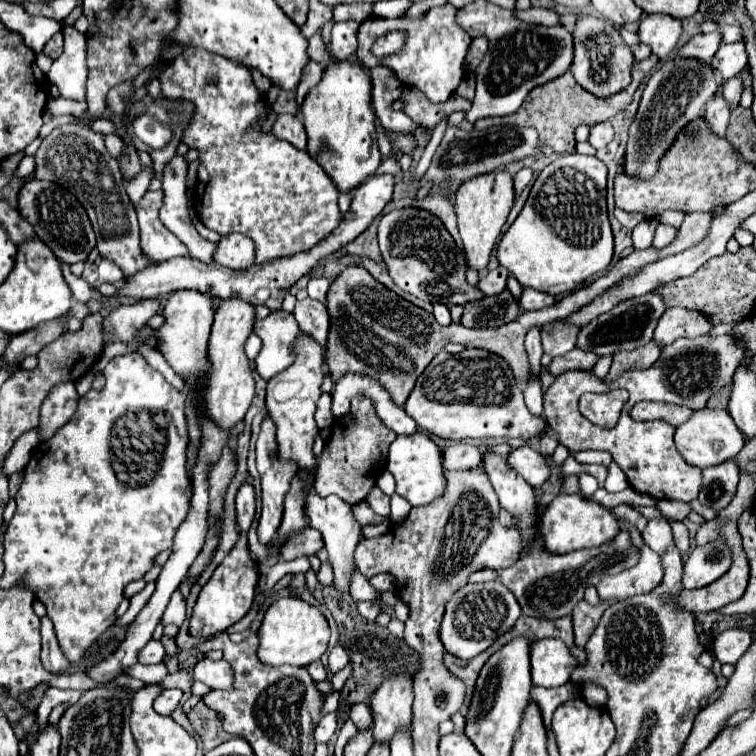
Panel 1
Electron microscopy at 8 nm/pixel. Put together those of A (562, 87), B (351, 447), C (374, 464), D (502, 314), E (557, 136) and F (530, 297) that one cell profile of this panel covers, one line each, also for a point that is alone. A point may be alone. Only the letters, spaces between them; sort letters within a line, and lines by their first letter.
A E
B C
D
F

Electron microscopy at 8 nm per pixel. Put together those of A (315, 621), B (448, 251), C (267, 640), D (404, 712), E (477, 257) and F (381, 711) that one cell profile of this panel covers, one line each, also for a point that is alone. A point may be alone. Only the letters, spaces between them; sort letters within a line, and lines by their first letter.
A C
B
D F
E

